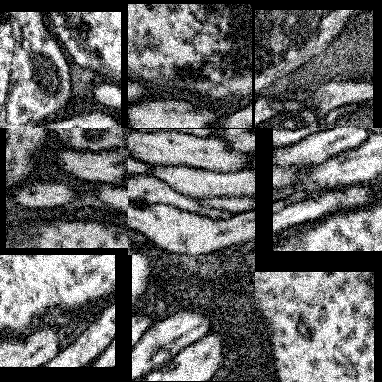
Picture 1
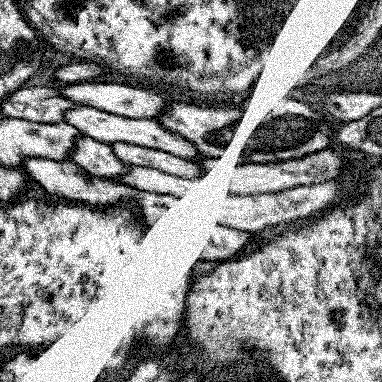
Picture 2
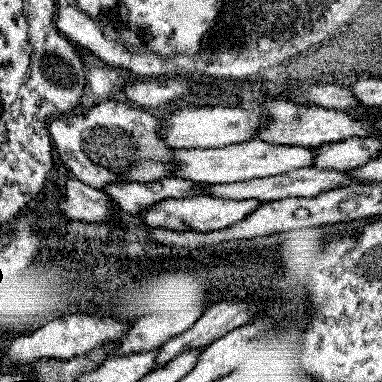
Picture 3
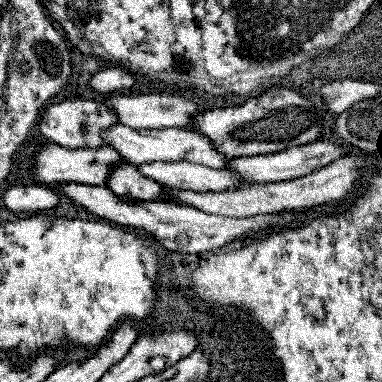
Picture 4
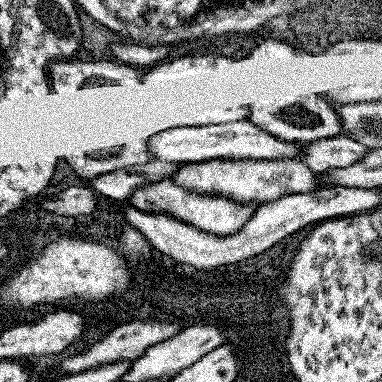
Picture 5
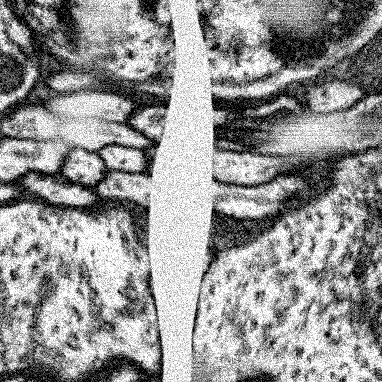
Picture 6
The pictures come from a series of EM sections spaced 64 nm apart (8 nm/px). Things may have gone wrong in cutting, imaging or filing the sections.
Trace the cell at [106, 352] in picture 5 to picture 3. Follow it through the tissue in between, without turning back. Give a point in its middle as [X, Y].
[153, 331]

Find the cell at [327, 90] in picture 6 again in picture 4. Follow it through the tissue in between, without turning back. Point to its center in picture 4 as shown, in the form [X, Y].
[341, 94]

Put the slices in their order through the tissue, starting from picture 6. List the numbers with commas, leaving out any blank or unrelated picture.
6, 2, 4, 1, 5, 3

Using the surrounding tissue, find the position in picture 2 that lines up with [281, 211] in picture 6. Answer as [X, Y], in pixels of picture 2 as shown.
[271, 225]

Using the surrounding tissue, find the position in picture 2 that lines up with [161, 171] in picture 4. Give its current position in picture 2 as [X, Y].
[144, 157]

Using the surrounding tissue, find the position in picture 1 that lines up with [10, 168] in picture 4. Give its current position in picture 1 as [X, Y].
[15, 165]

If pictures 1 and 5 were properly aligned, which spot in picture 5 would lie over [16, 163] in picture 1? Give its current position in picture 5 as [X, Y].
[23, 175]

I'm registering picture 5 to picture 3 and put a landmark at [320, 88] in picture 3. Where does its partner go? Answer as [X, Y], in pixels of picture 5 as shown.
[316, 45]

